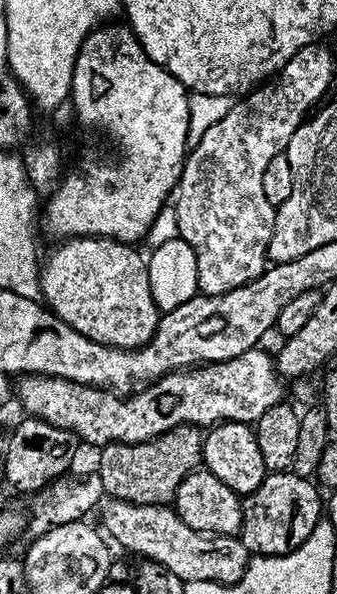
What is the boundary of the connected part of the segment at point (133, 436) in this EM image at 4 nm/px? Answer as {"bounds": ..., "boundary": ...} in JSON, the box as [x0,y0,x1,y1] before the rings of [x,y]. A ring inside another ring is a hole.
{"bounds":[17,348,283,448],"boundary":[[[254,348],[222,362],[207,362],[203,366],[188,370],[176,370],[174,374],[163,376],[159,381],[152,382],[143,390],[128,396],[114,394],[112,390],[103,390],[100,386],[84,386],[62,378],[48,378],[42,374],[26,374],[18,377],[17,398],[21,401],[24,413],[31,418],[38,418],[47,424],[55,424],[55,428],[69,430],[82,443],[94,448],[110,446],[113,442],[146,442],[157,438],[160,434],[169,434],[171,428],[180,426],[199,426],[212,428],[218,422],[247,422],[255,424],[267,408],[282,401],[281,385],[283,379],[277,372],[272,357],[269,358]]]}

